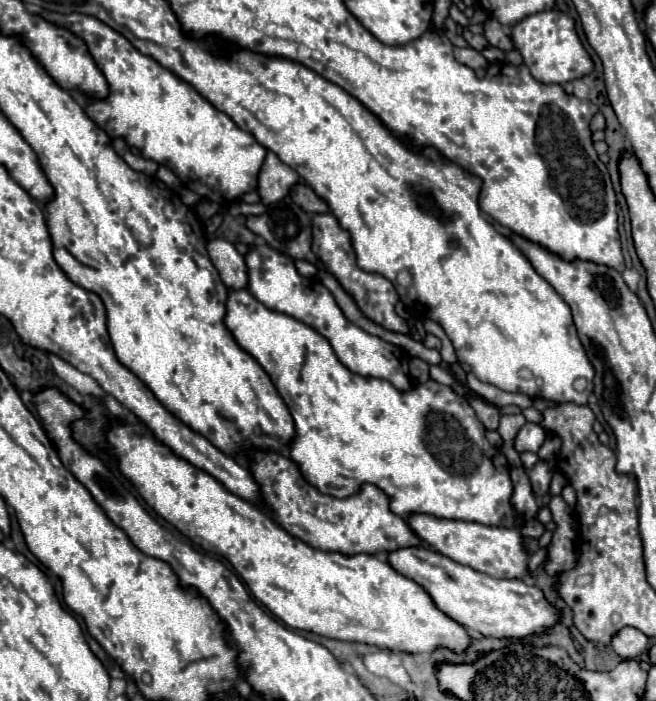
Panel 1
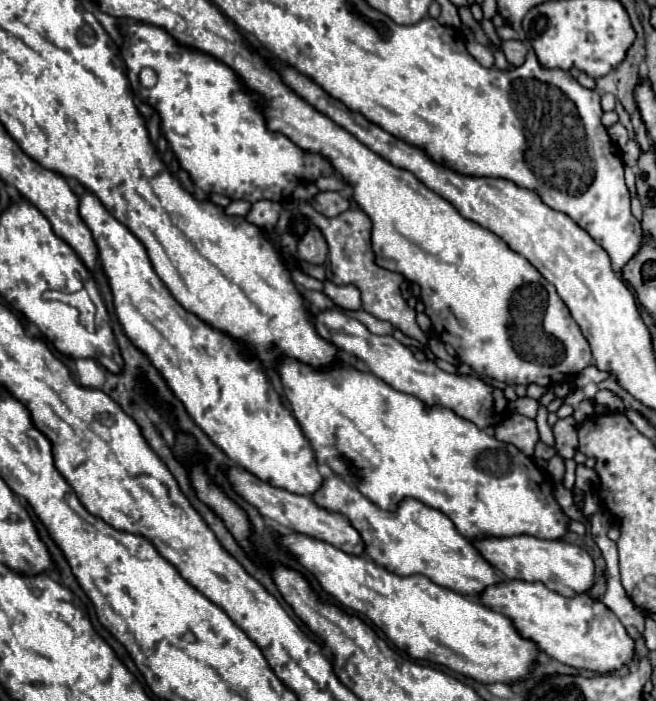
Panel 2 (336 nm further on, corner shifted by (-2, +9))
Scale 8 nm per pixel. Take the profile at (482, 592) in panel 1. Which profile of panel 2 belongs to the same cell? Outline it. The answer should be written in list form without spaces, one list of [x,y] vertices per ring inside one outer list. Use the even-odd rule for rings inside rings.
[[[504,580],[486,588],[480,602],[508,616],[524,638],[534,640],[542,652],[566,666],[608,674],[630,664],[636,654],[634,638],[626,632],[616,614],[590,594],[564,598],[548,590],[542,582]]]

